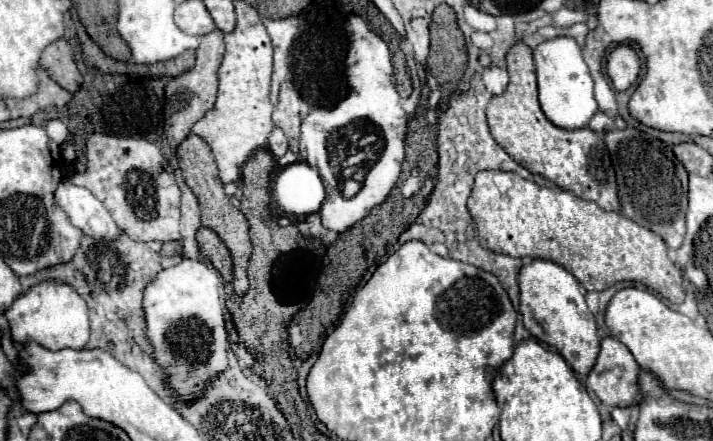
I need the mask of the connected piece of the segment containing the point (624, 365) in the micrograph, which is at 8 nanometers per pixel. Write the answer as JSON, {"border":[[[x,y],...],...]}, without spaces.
{"border":[[[604,337],[600,345],[602,345],[602,349],[600,349],[598,361],[586,377],[586,389],[590,393],[594,393],[608,407],[632,405],[634,399],[638,397],[638,373],[640,373],[638,363],[634,361],[628,347],[624,343],[620,343],[616,337]]]}

